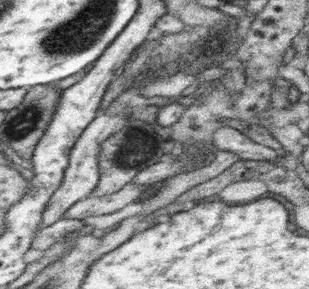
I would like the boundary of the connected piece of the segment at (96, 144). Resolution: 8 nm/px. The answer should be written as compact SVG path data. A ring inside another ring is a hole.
M126 108L120 115L104 115L100 113L86 128L82 134L76 139L74 146L70 151L69 165L64 171L64 177L60 188L51 194L50 200L45 206L42 213L41 223L39 228L43 229L54 222L58 222L65 216L65 212L73 205L79 202L80 199L89 196L91 192L98 186L100 180L100 167L98 162L99 148L102 142L108 137L114 135L117 130L126 126L128 118L126 115L130 113L130 108Z

